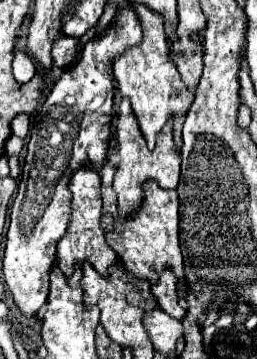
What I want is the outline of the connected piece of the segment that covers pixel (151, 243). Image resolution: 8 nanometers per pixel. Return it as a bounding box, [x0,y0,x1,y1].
[102,162,186,292]

